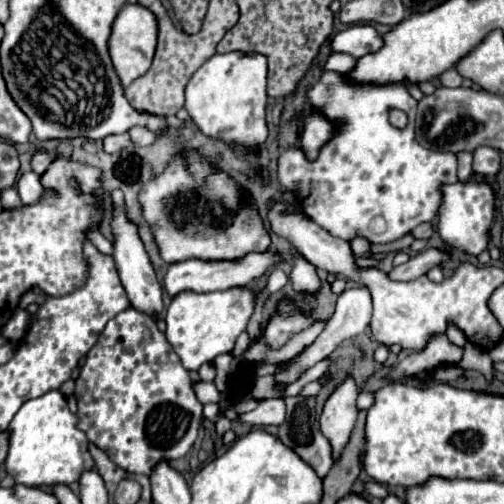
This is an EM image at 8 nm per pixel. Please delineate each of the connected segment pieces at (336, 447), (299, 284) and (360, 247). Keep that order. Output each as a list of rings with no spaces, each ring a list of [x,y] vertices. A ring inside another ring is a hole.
[[[347,379],[343,385],[335,389],[335,393],[327,399],[321,413],[321,433],[329,439],[333,449],[333,459],[339,459],[347,441],[351,439],[351,431],[357,423],[357,385],[353,379]]]
[[[297,259],[289,279],[295,291],[317,291],[319,289],[319,277],[315,273],[315,267],[305,259]]]
[[[353,237],[351,239],[351,251],[355,257],[363,257],[367,255],[371,249],[371,243],[365,239],[365,237]]]

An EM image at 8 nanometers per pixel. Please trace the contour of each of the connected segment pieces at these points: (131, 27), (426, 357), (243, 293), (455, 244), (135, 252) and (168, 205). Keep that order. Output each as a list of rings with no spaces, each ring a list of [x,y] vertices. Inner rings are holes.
[[[137,3],[125,5],[113,23],[113,31],[111,31],[111,39],[109,39],[109,55],[113,59],[115,71],[123,83],[123,87],[131,85],[137,77],[147,73],[147,69],[151,67],[155,45],[157,45],[157,19],[155,19],[155,15]]]
[[[435,333],[429,337],[427,345],[417,351],[411,353],[409,357],[405,357],[391,373],[391,379],[397,383],[401,381],[405,375],[407,377],[415,377],[421,375],[425,371],[435,369],[435,365],[451,365],[451,363],[459,363],[463,357],[463,349],[455,343],[449,341],[449,337],[445,333]]]
[[[231,287],[213,293],[181,291],[173,297],[167,309],[167,341],[173,345],[183,367],[197,371],[203,363],[213,361],[221,353],[231,353],[239,333],[247,329],[247,323],[255,311],[255,293],[247,287]]]
[[[475,175],[467,183],[455,183],[443,187],[443,201],[439,207],[439,235],[451,249],[461,249],[471,255],[485,251],[489,241],[489,223],[493,219],[493,191],[487,183],[477,183]]]
[[[113,191],[113,221],[111,221],[111,227],[113,227],[113,235],[115,235],[115,253],[113,253],[113,259],[115,259],[115,265],[117,265],[117,271],[119,271],[119,277],[121,277],[121,283],[129,295],[129,301],[131,301],[131,307],[137,309],[137,311],[143,311],[147,315],[155,315],[155,313],[161,313],[163,311],[163,289],[161,289],[161,283],[157,281],[157,275],[153,271],[153,265],[149,261],[149,255],[145,253],[143,249],[143,243],[137,235],[137,227],[125,219],[125,207],[123,207],[123,193],[119,191]]]
[[[197,153],[191,155],[189,167],[177,157],[169,167],[151,179],[139,191],[145,221],[151,225],[161,257],[167,263],[185,259],[239,259],[247,251],[267,251],[271,239],[255,207],[239,207],[241,189],[223,173],[211,173],[211,167]]]

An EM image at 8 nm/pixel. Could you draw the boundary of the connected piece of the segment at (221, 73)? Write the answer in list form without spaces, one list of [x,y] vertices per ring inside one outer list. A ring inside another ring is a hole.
[[[231,51],[225,55],[213,55],[205,61],[185,89],[185,109],[197,127],[209,135],[227,143],[259,145],[267,139],[265,107],[267,107],[267,57],[261,53]]]

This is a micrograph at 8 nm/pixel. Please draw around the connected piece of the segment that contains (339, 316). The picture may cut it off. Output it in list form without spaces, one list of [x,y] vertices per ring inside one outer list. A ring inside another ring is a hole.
[[[363,287],[345,289],[345,291],[341,293],[341,299],[337,299],[337,309],[335,309],[335,313],[333,313],[333,317],[329,319],[329,323],[325,325],[323,333],[315,339],[315,343],[313,343],[305,353],[301,353],[301,355],[295,357],[295,361],[293,361],[293,365],[291,365],[289,369],[285,369],[283,373],[275,375],[275,383],[283,383],[283,385],[293,383],[293,381],[299,379],[309,367],[313,367],[317,361],[321,361],[321,359],[325,359],[327,355],[331,355],[341,341],[351,339],[351,337],[363,333],[365,327],[369,325],[369,321],[371,321],[371,295],[367,293],[367,289],[363,289]]]

